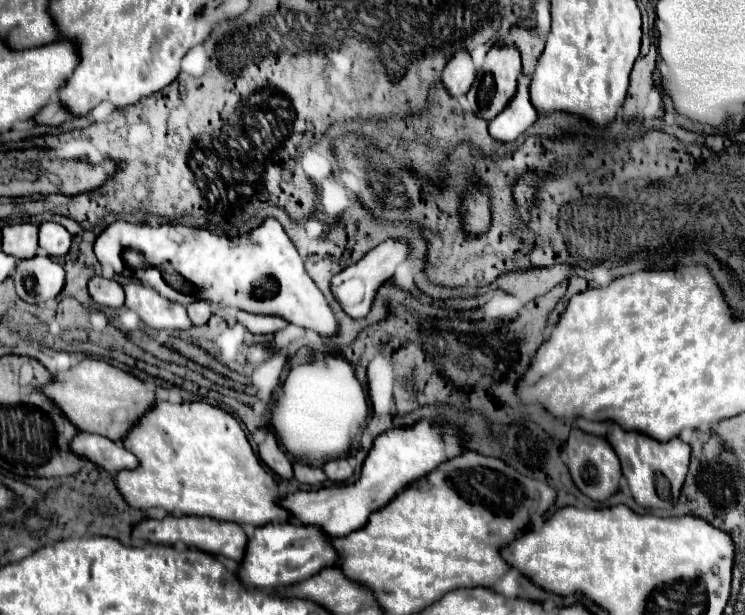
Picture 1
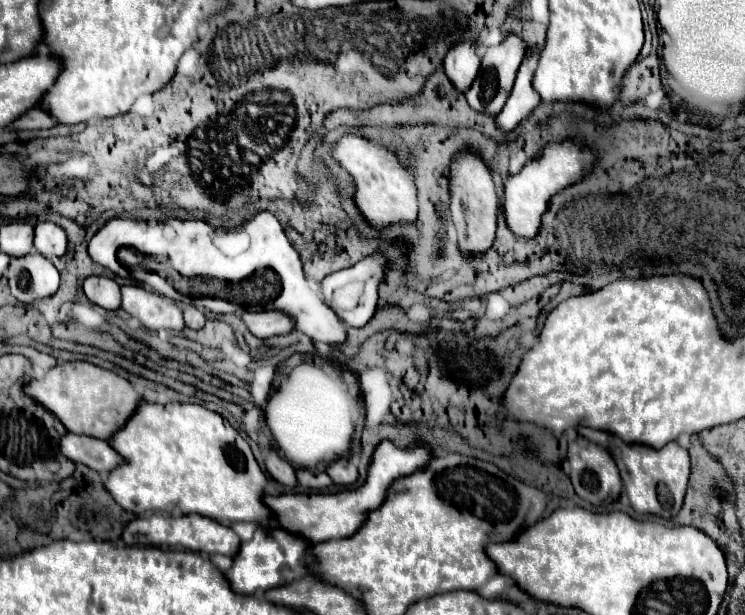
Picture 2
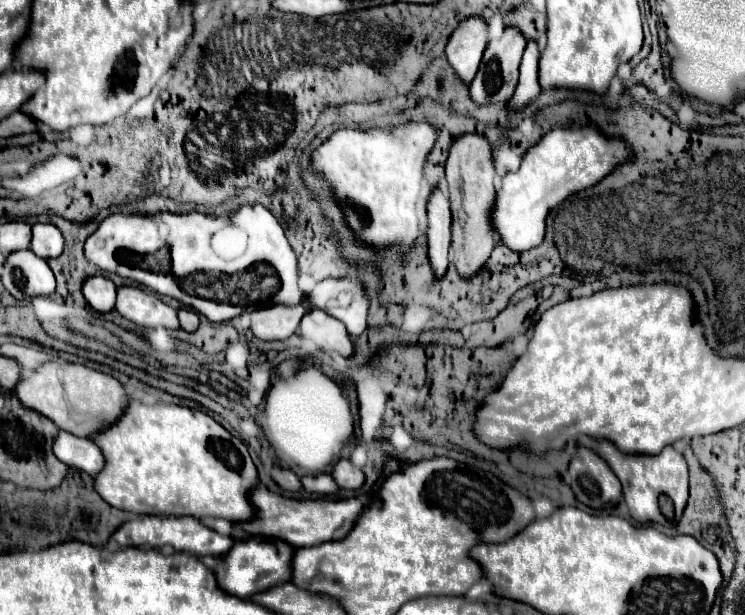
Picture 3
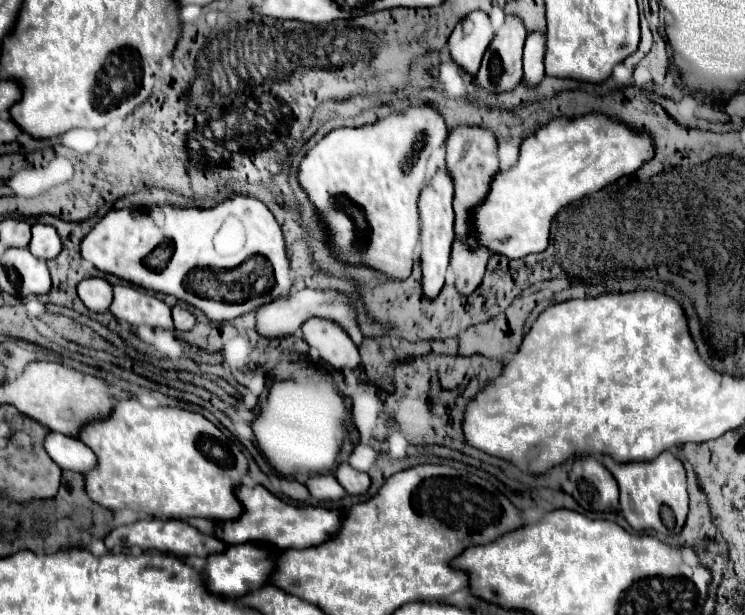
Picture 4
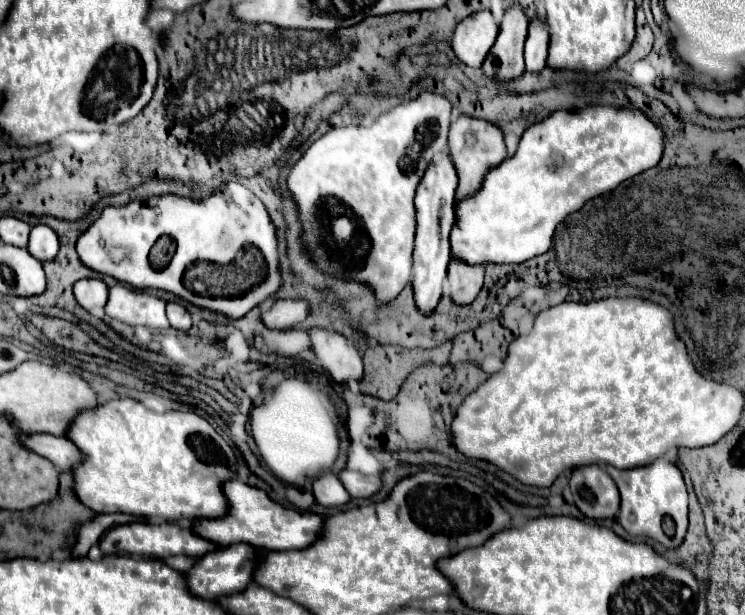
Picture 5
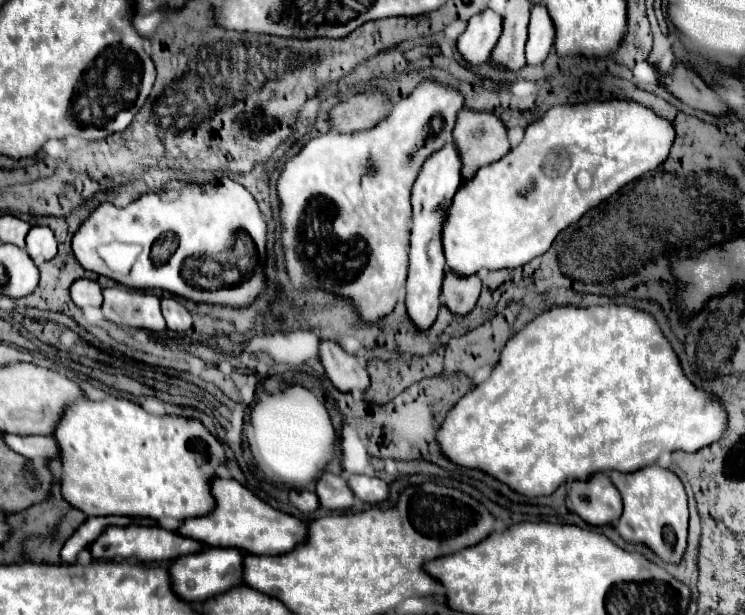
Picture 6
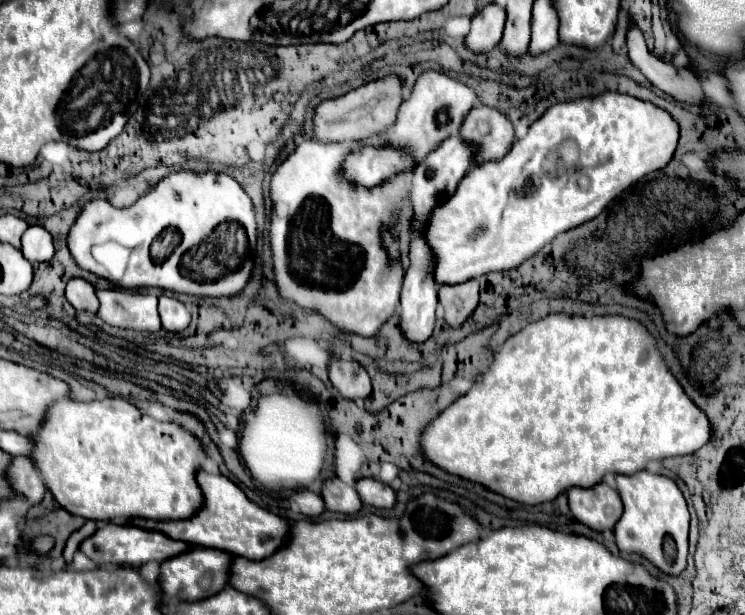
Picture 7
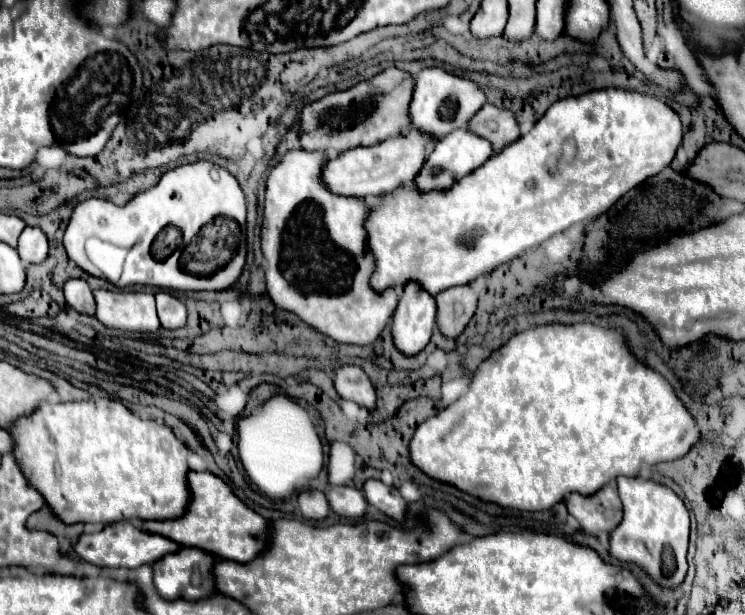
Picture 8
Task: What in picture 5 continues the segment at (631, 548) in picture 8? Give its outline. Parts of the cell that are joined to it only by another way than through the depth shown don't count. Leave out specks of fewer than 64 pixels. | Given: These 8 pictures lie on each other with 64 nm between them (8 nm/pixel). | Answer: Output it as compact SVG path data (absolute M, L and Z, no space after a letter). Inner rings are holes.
M658 458L648 466L620 470L614 466L604 466L604 470L612 476L620 490L620 514L618 520L630 536L650 536L664 544L666 548L678 546L684 540L686 526L688 526L688 492L682 478L680 468L666 458ZM662 516L672 516L676 522L674 538L666 536L662 530Z

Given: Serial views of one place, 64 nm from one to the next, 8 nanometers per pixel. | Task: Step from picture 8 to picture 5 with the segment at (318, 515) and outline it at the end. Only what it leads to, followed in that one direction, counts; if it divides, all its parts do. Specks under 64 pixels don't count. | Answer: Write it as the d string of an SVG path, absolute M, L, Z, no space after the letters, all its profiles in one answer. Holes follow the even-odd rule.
M286 486L286 498L288 498L294 506L298 506L298 508L302 508L302 510L308 510L308 508L312 506L312 502L314 502L312 492L302 490L302 488L298 488L298 486Z

